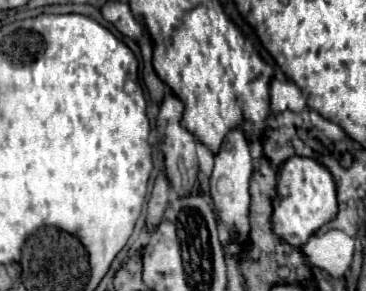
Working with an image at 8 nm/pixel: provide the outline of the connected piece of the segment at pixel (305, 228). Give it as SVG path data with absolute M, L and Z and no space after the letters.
M288 158L278 170L276 190L278 198L272 210L272 230L274 234L278 234L278 238L292 246L302 246L310 234L314 234L322 224L330 222L338 212L336 186L332 174L312 158Z

